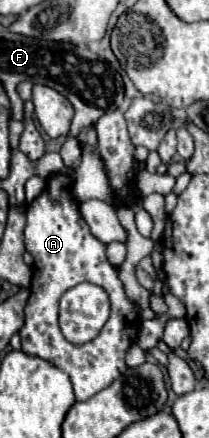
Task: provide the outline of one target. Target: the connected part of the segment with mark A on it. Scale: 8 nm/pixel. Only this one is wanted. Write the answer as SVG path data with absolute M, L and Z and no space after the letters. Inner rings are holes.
M54 173L46 179L44 191L28 205L28 223L24 233L26 251L34 257L34 275L30 285L30 297L24 307L26 323L20 329L22 351L56 363L56 367L70 375L76 401L86 401L126 371L124 357L128 347L138 339L140 313L136 305L128 299L124 285L118 277L118 269L106 257L106 243L96 239L82 219L78 201L74 197L74 179L70 175ZM85 281L106 289L106 293L110 295L112 313L96 339L84 345L74 345L64 339L58 327L58 301L64 291Z

